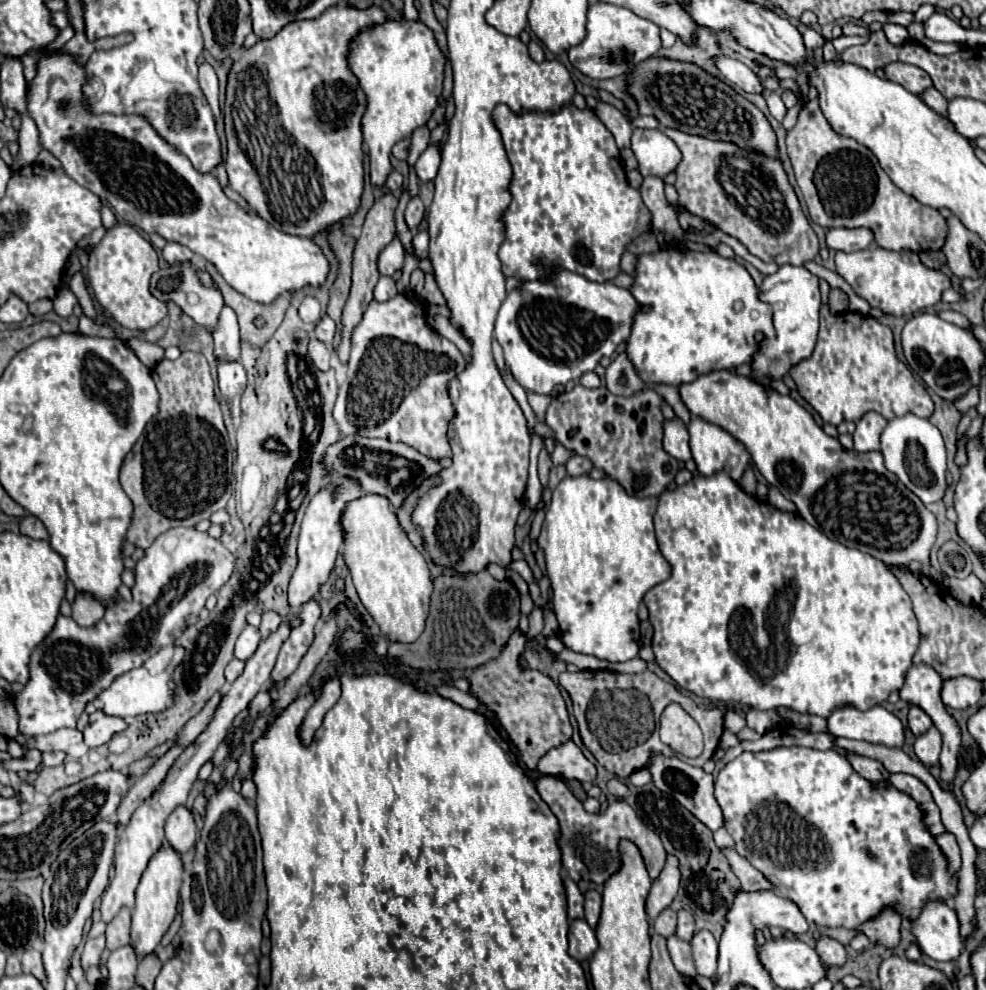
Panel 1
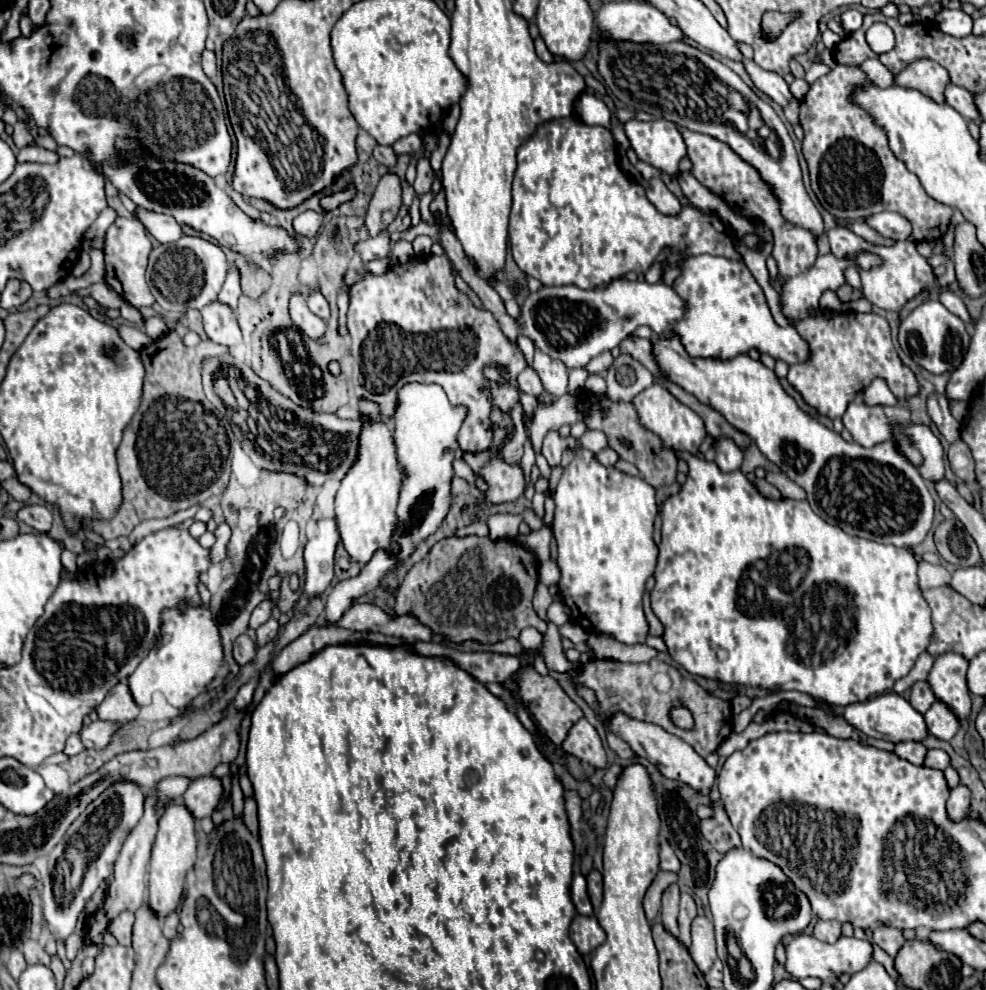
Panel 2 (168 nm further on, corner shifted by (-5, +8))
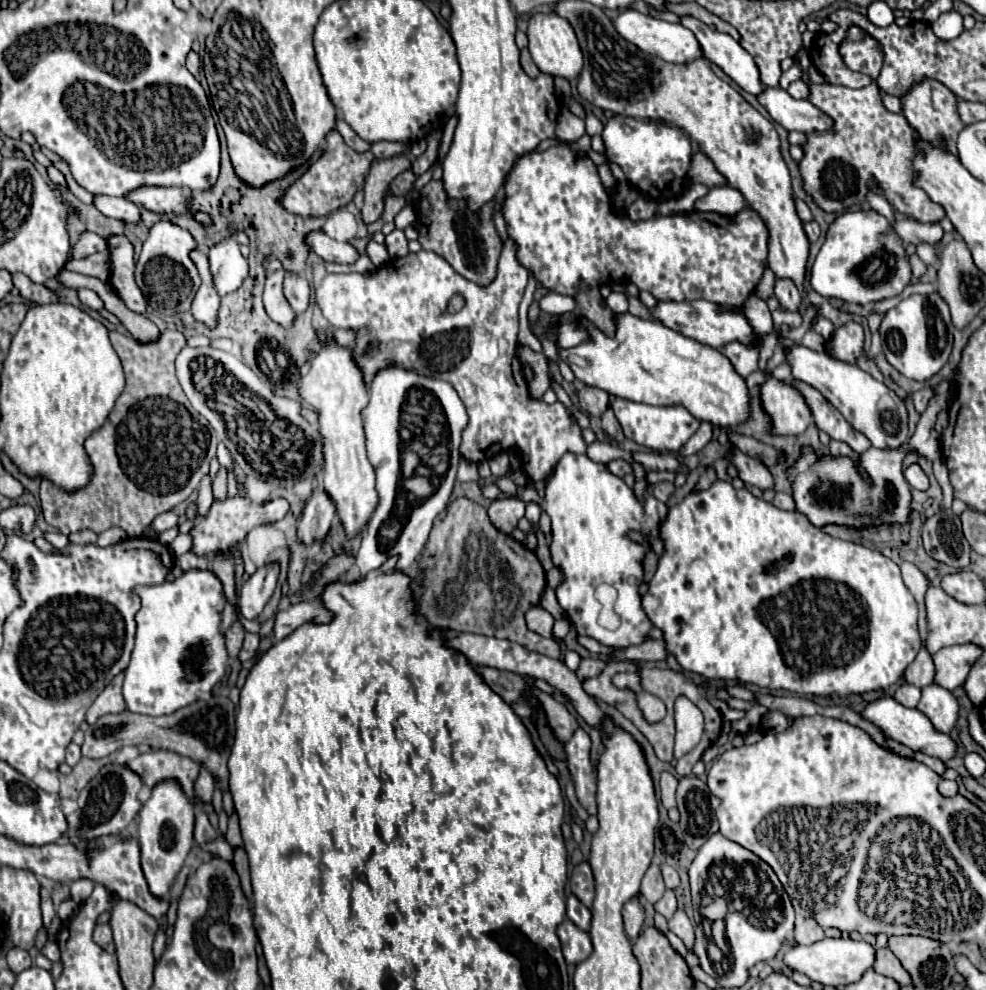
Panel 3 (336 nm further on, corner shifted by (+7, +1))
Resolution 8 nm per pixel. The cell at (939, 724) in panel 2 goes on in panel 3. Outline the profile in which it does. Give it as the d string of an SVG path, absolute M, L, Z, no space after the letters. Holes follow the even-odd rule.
M940 685L922 687L922 699L918 709L934 723L938 731L950 733L958 719L958 701L952 691L944 691Z

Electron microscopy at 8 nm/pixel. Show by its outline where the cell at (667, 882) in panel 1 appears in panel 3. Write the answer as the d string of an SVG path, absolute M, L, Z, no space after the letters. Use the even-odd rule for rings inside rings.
M638 897L630 899L628 903L624 903L622 907L622 919L624 919L624 931L628 935L628 939L638 939L638 933L640 933L640 927L644 923L644 909L638 901Z

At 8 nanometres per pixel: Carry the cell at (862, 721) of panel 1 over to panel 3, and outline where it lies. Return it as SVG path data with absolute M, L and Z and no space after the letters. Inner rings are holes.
M882 697L882 699L876 699L874 703L870 703L864 711L862 711L862 717L872 721L874 725L878 725L890 739L894 741L900 741L904 743L906 747L910 747L912 751L922 751L930 757L936 757L940 761L948 761L956 755L956 741L942 733L942 731L936 731L936 727L932 727L930 719L920 711L920 709L910 709L910 707L904 707L900 703L896 703L896 699L892 697Z

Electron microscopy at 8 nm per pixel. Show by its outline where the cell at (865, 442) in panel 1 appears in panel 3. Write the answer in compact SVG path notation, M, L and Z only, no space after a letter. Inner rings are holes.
M790 379L788 385L796 387L804 395L804 399L812 411L812 419L818 425L818 429L826 431L832 439L848 443L856 453L864 453L866 449L872 447L868 437L862 435L860 431L856 431L840 415L840 411L836 411L836 407L832 407L832 403L828 403L828 399L824 399L824 395L820 395L820 391L816 391L814 387L808 387L808 383L798 381L798 379Z

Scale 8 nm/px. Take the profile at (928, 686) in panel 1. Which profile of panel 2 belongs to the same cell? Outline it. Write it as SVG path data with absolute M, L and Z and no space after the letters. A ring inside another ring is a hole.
M946 652L934 660L934 666L926 678L936 700L944 700L958 720L970 716L970 692L966 688L968 662L954 652Z

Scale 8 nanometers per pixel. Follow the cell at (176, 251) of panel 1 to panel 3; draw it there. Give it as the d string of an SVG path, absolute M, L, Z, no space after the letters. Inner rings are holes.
M94 195L94 207L118 221L124 223L138 223L140 221L140 209L132 201L124 197L110 197L110 195Z

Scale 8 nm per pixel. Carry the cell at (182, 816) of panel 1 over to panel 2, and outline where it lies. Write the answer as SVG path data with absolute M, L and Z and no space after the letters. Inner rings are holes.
M212 776L196 778L184 792L182 804L188 808L194 820L202 820L204 816L210 816L214 812L214 808L220 802L220 796L222 796L222 782L218 778Z

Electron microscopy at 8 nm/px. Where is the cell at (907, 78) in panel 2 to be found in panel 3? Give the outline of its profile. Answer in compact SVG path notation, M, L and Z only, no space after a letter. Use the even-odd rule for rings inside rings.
M924 79L922 83L916 83L910 93L902 97L904 117L918 131L918 135L928 143L936 143L936 147L948 147L952 155L956 155L958 133L964 129L964 123L960 123L960 115L956 115L956 103L958 97L934 79Z

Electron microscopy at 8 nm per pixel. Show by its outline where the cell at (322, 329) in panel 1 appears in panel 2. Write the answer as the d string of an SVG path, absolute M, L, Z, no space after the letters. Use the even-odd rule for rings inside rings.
M314 292L312 296L308 296L308 308L316 316L320 316L322 320L328 320L330 318L330 304L326 302L326 298L320 292Z

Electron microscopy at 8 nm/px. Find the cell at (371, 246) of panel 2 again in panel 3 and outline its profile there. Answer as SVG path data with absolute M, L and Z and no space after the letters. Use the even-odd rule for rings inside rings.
M320 229L318 231L310 231L304 237L304 241L324 261L332 261L332 263L354 263L358 259L358 251L350 243L340 243L336 239L330 239Z

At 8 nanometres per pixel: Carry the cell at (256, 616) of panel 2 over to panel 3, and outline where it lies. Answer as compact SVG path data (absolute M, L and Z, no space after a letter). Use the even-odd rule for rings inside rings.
M268 563L264 567L258 567L256 573L252 573L250 579L242 583L240 611L246 619L256 619L262 613L264 605L270 601L276 589L278 573L280 573L280 565Z

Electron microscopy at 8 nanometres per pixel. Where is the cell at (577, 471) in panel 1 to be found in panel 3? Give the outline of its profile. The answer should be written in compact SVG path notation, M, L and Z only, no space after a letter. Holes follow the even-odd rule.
M624 459L610 461L606 467L608 467L608 471L612 471L612 473L614 473L614 475L618 475L618 477L624 477L624 475L632 473L632 465L630 465L628 461L624 461Z

